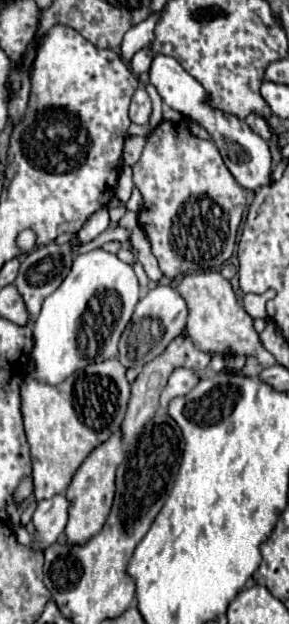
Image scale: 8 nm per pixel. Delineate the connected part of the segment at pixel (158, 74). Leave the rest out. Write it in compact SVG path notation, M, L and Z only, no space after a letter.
M157 53L151 61L149 81L155 85L157 93L171 109L193 119L195 123L199 123L201 127L205 127L211 133L211 137L217 143L217 149L221 151L221 157L223 157L227 169L231 171L231 175L243 189L257 191L259 187L271 183L271 153L269 153L267 141L261 139L257 133L253 133L243 119L239 119L235 115L227 115L223 111L215 109L213 105L209 105L207 93L203 91L201 83L197 79L193 79L191 75L187 75L187 71L183 71L183 67L179 67L179 63L175 63L175 59Z

